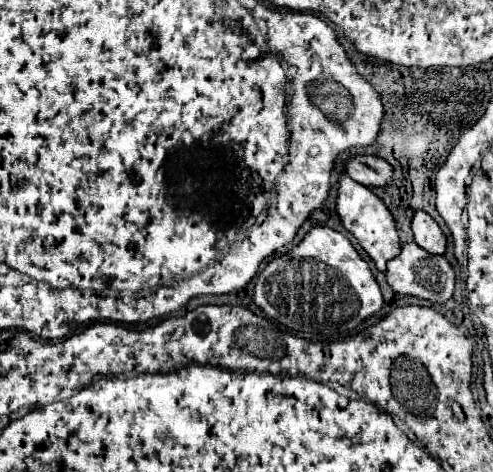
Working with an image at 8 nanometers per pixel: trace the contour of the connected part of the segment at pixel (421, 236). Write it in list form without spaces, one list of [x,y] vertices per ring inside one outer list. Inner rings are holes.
[[[424,210],[414,212],[412,232],[414,232],[414,240],[416,240],[418,246],[422,246],[422,248],[426,248],[428,252],[434,252],[434,254],[444,254],[446,236],[440,230],[440,226],[434,222],[434,218],[430,214],[426,214]]]

